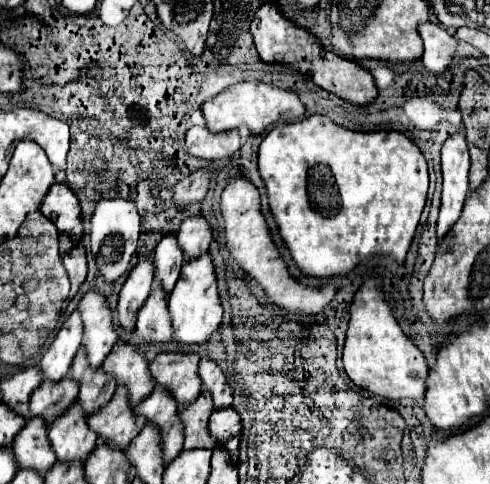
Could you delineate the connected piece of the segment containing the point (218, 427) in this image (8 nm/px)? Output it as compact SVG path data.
M223 407L223 411L213 411L209 419L209 431L217 439L219 445L223 445L233 461L239 459L239 441L241 441L241 417L239 413L231 407Z

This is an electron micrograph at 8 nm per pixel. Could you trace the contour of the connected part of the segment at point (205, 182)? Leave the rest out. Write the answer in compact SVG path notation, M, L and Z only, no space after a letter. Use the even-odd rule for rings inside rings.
M207 167L197 169L195 173L191 173L189 177L185 177L183 181L175 185L173 201L177 205L189 205L195 201L203 201L209 189L209 181L211 181L211 171Z

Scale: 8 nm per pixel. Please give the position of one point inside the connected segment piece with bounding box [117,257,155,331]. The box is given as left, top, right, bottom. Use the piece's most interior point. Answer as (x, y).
(137, 287)

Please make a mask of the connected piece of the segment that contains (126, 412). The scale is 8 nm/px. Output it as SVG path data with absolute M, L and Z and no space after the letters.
M115 389L115 395L103 411L89 415L89 425L97 431L101 443L109 443L115 449L127 449L131 439L145 427L143 415L135 415L135 407L127 407L127 391Z

